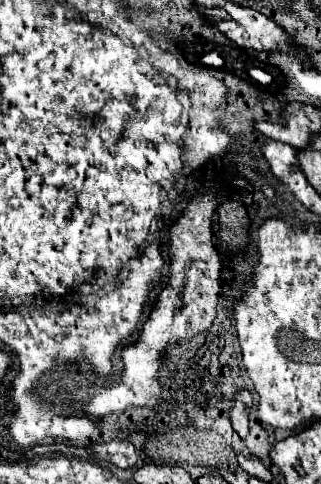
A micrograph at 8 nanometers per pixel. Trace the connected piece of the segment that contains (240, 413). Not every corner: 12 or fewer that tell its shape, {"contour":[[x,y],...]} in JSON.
{"contour":[[232,402],[230,422],[240,438],[248,436],[248,408]]}

